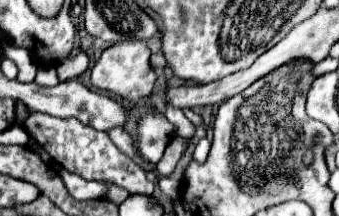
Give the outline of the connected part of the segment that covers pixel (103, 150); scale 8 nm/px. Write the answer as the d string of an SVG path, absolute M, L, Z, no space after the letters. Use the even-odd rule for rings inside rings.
M30 113L30 117L24 121L24 129L36 139L40 147L46 149L46 153L66 167L68 171L94 181L108 181L118 187L124 187L128 193L140 193L140 195L152 195L154 183L146 179L146 173L140 165L136 165L130 157L126 157L108 137L108 133L94 131L92 127L86 127L78 123L78 119L58 119L42 113Z

